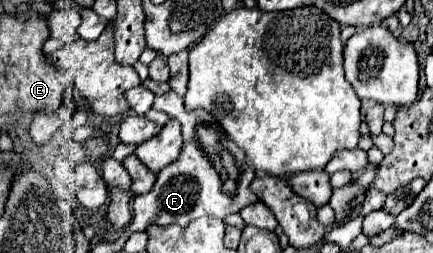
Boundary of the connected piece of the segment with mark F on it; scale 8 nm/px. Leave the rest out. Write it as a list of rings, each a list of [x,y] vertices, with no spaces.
[[[172,90],[156,96],[152,108],[166,112],[170,118],[176,118],[182,124],[184,146],[180,158],[158,172],[154,188],[134,198],[134,224],[130,222],[126,226],[126,232],[132,234],[138,230],[146,230],[148,224],[180,224],[182,228],[186,228],[192,220],[202,218],[204,214],[224,220],[226,216],[238,214],[242,208],[258,202],[256,194],[250,192],[250,182],[256,176],[254,168],[246,166],[246,156],[228,138],[228,134],[210,112],[202,108],[188,112],[182,98]]]

